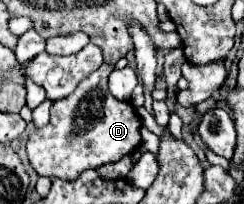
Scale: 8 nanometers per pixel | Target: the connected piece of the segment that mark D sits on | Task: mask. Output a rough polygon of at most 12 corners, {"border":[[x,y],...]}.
{"border":[[81,79],[27,141],[39,177],[73,181],[141,145],[141,117]]}

